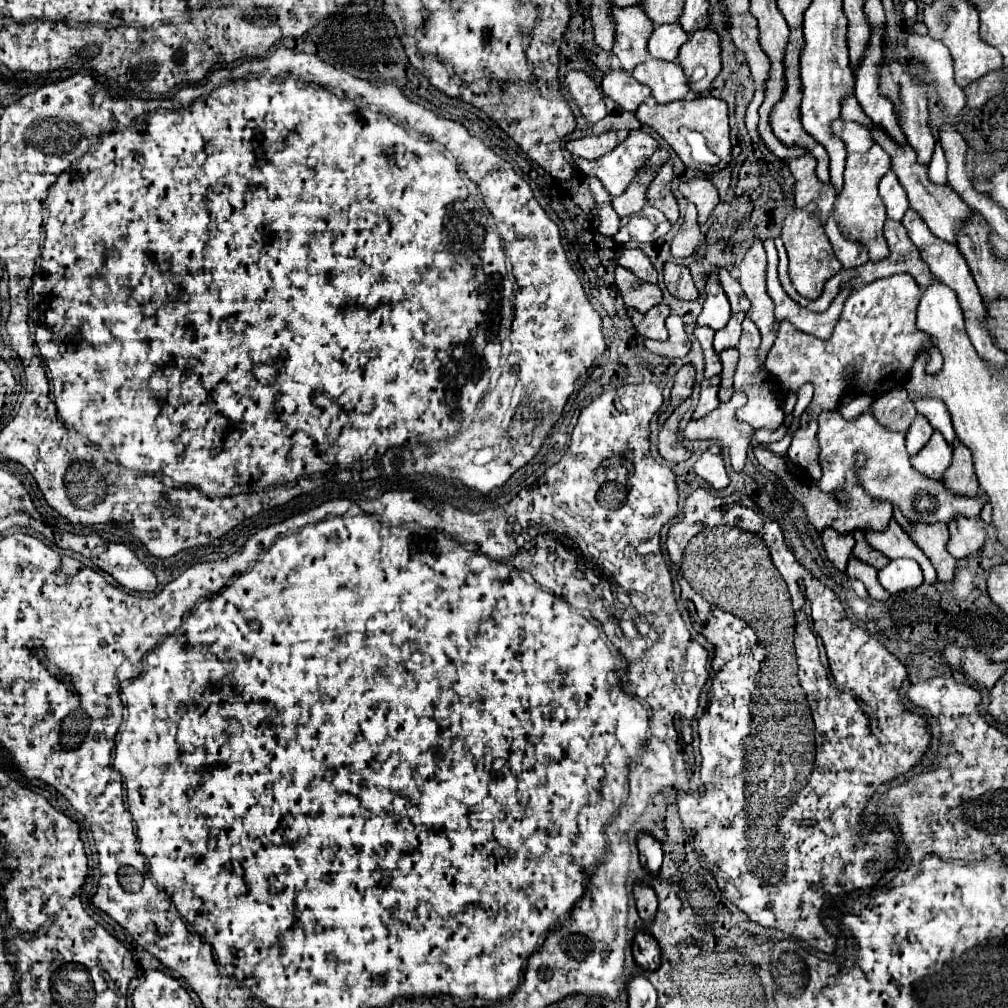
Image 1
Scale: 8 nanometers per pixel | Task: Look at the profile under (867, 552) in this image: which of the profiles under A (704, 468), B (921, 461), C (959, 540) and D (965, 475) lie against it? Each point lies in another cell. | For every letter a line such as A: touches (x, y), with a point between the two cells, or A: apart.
A: apart
B: apart
C: apart
D: apart

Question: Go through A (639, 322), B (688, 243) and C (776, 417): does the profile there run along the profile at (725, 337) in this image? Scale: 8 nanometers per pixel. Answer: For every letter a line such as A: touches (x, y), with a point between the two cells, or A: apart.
A: apart
B: apart
C: touches (741, 331)

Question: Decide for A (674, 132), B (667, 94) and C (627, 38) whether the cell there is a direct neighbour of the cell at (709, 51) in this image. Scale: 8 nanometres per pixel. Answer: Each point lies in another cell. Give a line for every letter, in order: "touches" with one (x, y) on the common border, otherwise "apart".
A: touches (700, 95)
B: touches (685, 75)
C: apart

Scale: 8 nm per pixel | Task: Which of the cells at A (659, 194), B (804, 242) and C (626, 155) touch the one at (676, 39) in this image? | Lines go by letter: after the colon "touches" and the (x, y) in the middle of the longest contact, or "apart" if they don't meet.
A: apart
B: apart
C: apart

